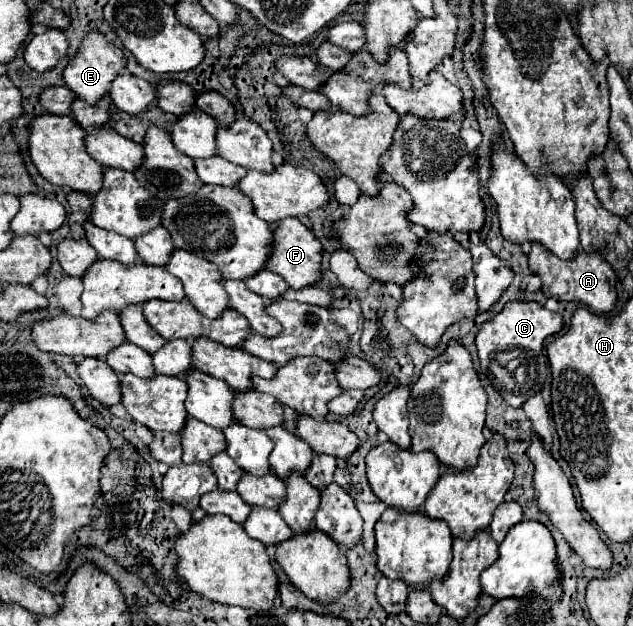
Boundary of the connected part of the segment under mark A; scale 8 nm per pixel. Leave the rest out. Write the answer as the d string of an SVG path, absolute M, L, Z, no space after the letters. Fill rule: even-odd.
M531 245L529 269L541 277L541 291L545 297L553 297L559 301L577 301L587 305L595 313L609 313L617 305L617 291L615 291L617 275L611 269L611 265L607 265L607 261L599 257L599 253L585 255L583 251L579 251L575 261L559 261L559 257L555 257L553 253L547 253L547 249L539 245ZM553 281L567 283L567 289L549 289Z

